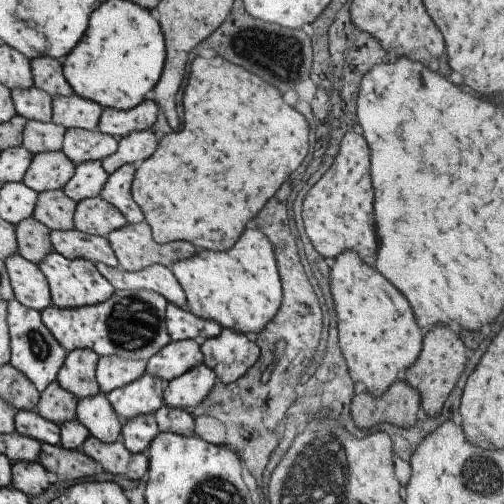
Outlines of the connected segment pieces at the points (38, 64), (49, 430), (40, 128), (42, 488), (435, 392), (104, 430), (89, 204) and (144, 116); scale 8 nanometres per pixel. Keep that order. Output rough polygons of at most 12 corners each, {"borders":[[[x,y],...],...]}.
{"borders":[[[31,60],[34,86],[52,98],[74,93],[62,60]],[[17,411],[15,431],[61,444],[61,428],[34,411]],[[29,120],[22,146],[33,155],[60,151],[67,129]],[[38,461],[11,465],[12,486],[30,497],[51,485]],[[450,328],[426,334],[406,382],[428,417],[441,413],[466,346]],[[107,393],[77,402],[77,418],[105,443],[120,440],[123,421]],[[98,195],[77,202],[80,232],[106,237],[126,226],[121,210]],[[156,102],[130,110],[106,107],[97,130],[119,140],[152,129]]]}

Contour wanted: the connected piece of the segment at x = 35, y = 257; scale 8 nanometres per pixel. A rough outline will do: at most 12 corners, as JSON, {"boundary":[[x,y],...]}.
{"boundary":[[30,216],[15,225],[18,250],[36,263],[53,250],[51,231]]}

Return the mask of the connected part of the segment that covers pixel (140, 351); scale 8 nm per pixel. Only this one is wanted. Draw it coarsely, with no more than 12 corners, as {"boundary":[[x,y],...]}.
{"boundary":[[114,291],[42,322],[66,351],[146,361],[170,341],[167,300]]}

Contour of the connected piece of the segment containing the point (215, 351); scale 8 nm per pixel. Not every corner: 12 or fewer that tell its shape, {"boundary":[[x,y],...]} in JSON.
{"boundary":[[223,328],[200,342],[217,380],[238,380],[261,350],[244,333]]}

